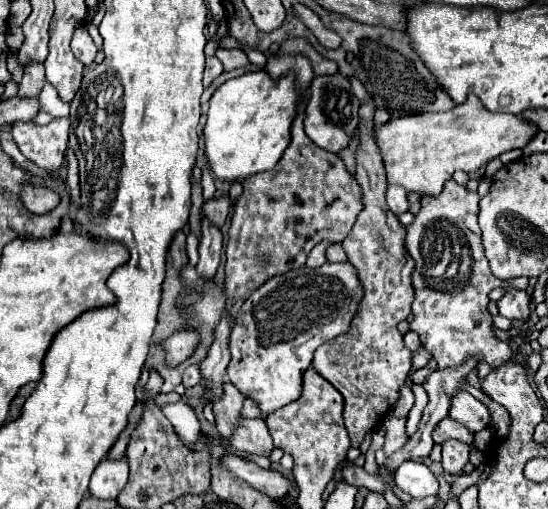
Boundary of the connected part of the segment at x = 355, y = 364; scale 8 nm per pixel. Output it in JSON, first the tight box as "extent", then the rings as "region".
{"extent":[313,102,415,448],"region":[[[371,102],[359,108],[361,144],[357,148],[357,182],[363,192],[363,210],[359,212],[349,236],[341,242],[349,262],[359,272],[365,296],[349,334],[319,346],[313,358],[313,368],[323,378],[327,378],[345,398],[343,416],[353,448],[359,448],[365,434],[371,432],[395,406],[399,388],[405,386],[407,374],[411,372],[411,350],[405,348],[403,334],[397,326],[411,312],[415,294],[411,274],[415,270],[415,262],[405,250],[407,230],[389,210],[385,200],[387,182],[385,172],[381,170],[381,156],[377,154],[377,144],[373,138],[369,138],[369,134],[373,134],[373,110],[375,106]]]}

